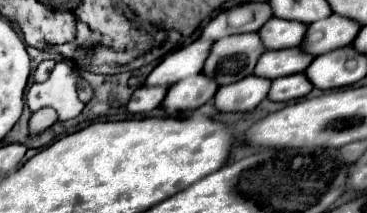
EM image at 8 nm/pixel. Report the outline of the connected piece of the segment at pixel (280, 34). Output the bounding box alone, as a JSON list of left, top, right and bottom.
[257,17,307,49]

